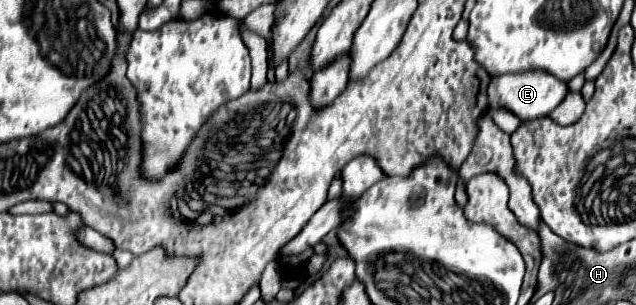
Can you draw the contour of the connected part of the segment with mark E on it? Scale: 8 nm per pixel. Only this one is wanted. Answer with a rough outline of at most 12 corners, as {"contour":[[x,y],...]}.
{"contour":[[549,72],[495,76],[489,108],[521,120],[553,112],[569,94]]}

